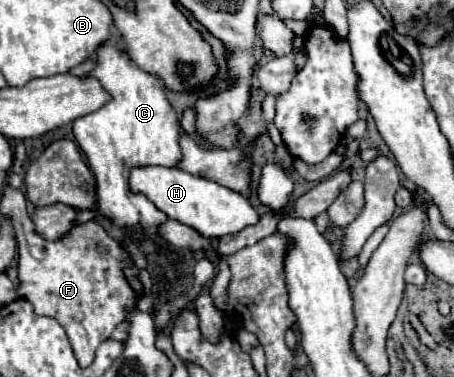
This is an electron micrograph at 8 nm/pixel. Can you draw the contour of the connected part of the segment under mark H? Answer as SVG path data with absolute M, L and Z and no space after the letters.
M168 167L132 169L130 187L136 193L138 191L144 193L170 219L190 225L206 237L222 237L222 235L238 233L260 221L256 209L248 203L246 197L214 181L208 181L204 177L192 177L190 173L184 173L182 169L168 169Z

